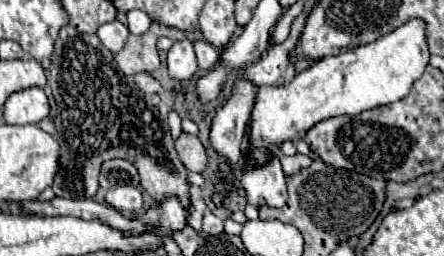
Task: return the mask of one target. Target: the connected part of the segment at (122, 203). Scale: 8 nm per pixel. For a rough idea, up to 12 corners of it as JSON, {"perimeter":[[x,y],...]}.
{"perimeter":[[117,186],[105,202],[119,212],[137,214],[143,208],[141,188]]}

